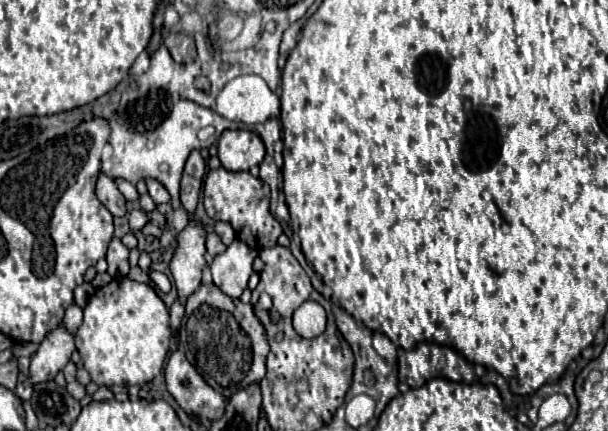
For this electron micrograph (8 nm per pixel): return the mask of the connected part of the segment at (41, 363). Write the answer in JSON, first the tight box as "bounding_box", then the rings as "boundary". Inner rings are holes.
{"bounding_box":[16,326,74,400],"boundary":[[[58,326],[46,340],[42,340],[38,352],[32,356],[30,362],[30,376],[16,388],[18,398],[30,400],[32,388],[38,382],[50,382],[56,374],[70,362],[74,352],[74,336],[70,336],[62,326]]]}

